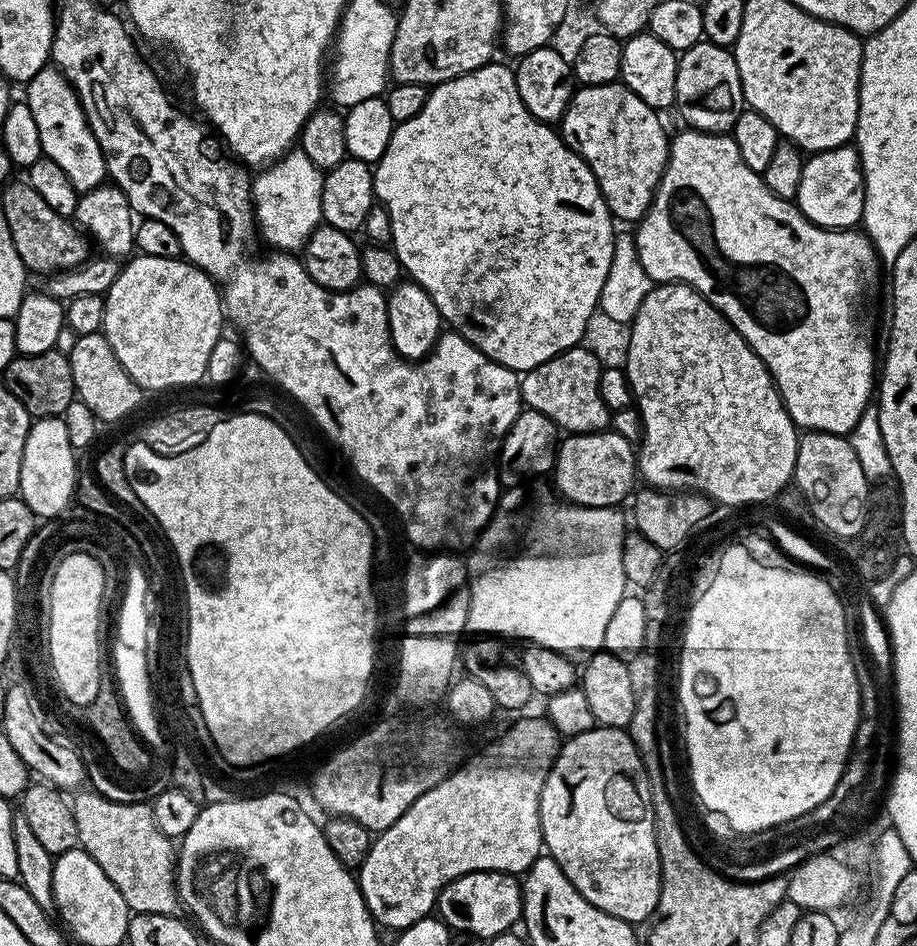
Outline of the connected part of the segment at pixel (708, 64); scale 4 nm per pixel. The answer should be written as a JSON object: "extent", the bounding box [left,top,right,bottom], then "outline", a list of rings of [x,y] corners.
{"extent":[674,40,746,134],"outline":[[[701,40],[699,44],[690,46],[685,52],[679,53],[678,59],[676,61],[676,102],[674,105],[675,111],[680,111],[680,116],[685,120],[687,127],[689,129],[698,132],[718,132],[721,134],[731,133],[732,128],[738,122],[738,118],[746,110],[746,105],[744,102],[744,91],[742,90],[742,82],[740,81],[740,75],[738,74],[738,66],[736,65],[735,55],[729,49],[718,46],[717,44],[712,44],[708,40]]]}

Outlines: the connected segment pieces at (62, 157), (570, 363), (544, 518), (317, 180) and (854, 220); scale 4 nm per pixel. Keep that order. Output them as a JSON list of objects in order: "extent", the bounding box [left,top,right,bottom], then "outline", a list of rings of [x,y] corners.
[{"extent":[26,66,108,193],"outline":[[[45,66],[38,70],[38,74],[34,74],[34,78],[27,80],[26,88],[26,102],[38,125],[38,138],[42,138],[44,155],[62,166],[66,178],[70,178],[77,193],[89,192],[105,183],[108,171],[104,155],[98,146],[98,138],[94,138],[90,130],[84,108],[72,83],[61,74],[59,68]]]},{"extent":[520,346,610,434],"outline":[[[577,346],[542,362],[542,366],[534,366],[529,372],[520,376],[520,393],[524,398],[524,404],[528,408],[538,410],[546,414],[556,423],[556,427],[568,434],[577,432],[602,432],[609,427],[610,413],[606,402],[602,400],[600,389],[600,374],[602,365],[599,358],[586,346]]]},{"extent":[466,488,626,654],"outline":[[[516,488],[508,492],[507,489],[500,497],[492,520],[476,537],[474,547],[466,556],[467,631],[477,637],[524,640],[565,654],[599,652],[604,647],[606,625],[626,594],[622,570],[622,546],[626,535],[624,516],[616,506],[587,508],[570,504],[548,488],[532,488],[529,492],[519,492]]]},{"extent":[251,150,324,254],"outline":[[[289,150],[279,160],[261,167],[257,176],[251,177],[252,181],[252,211],[259,235],[264,235],[268,244],[273,244],[273,249],[284,254],[292,254],[303,249],[312,237],[312,231],[319,228],[322,223],[322,186],[324,185],[324,172],[314,164],[301,150]]]},{"extent":[794,146,864,229],"outline":[[[845,146],[831,148],[825,152],[811,153],[805,159],[802,170],[802,186],[798,186],[798,194],[794,203],[811,224],[816,224],[820,228],[855,229],[864,219],[864,174],[860,154],[855,147]]]}]

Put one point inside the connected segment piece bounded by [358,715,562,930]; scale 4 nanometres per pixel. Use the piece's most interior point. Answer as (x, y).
(485, 816)

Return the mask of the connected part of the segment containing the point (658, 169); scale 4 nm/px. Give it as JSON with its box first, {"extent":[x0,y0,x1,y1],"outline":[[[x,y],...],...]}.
{"extent":[558,82,669,222],"outline":[[[622,82],[590,86],[585,84],[573,91],[570,102],[564,111],[564,117],[558,122],[558,131],[564,143],[590,166],[594,178],[598,182],[604,201],[608,203],[608,211],[617,221],[632,220],[639,222],[648,212],[652,200],[656,197],[656,188],[665,168],[668,167],[669,133],[664,133],[664,124],[660,121],[661,113],[651,108],[638,94],[634,94]]]}

